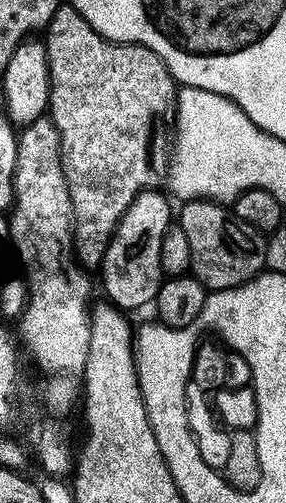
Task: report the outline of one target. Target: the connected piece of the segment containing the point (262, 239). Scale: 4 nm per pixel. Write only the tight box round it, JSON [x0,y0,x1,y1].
[180,199,267,292]

